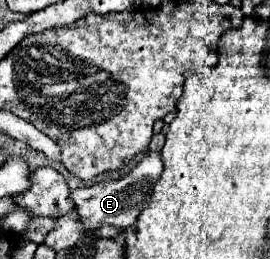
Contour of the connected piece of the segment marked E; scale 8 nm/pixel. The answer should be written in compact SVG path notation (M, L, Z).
M147 152L143 162L139 162L127 176L111 182L101 182L91 188L73 190L69 200L73 202L73 210L77 212L79 222L87 230L101 228L101 226L129 228L131 222L135 222L137 216L147 208L147 202L151 202L151 186L157 182L161 170L163 170L163 162L159 158L159 152Z

